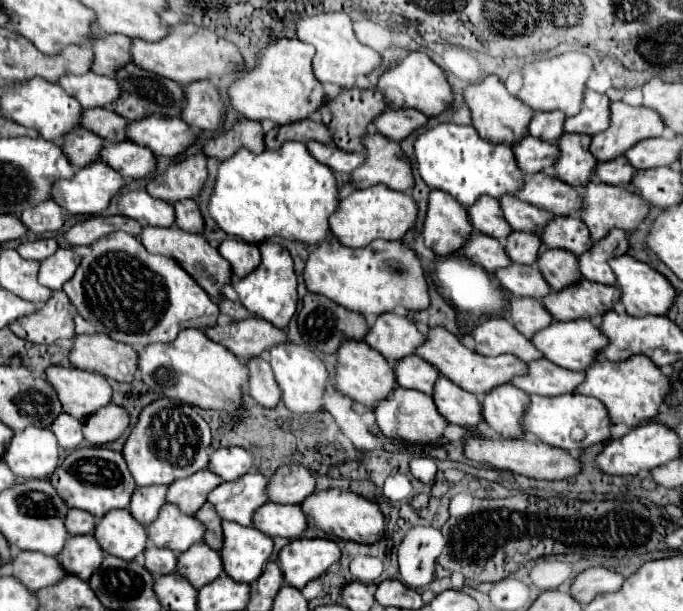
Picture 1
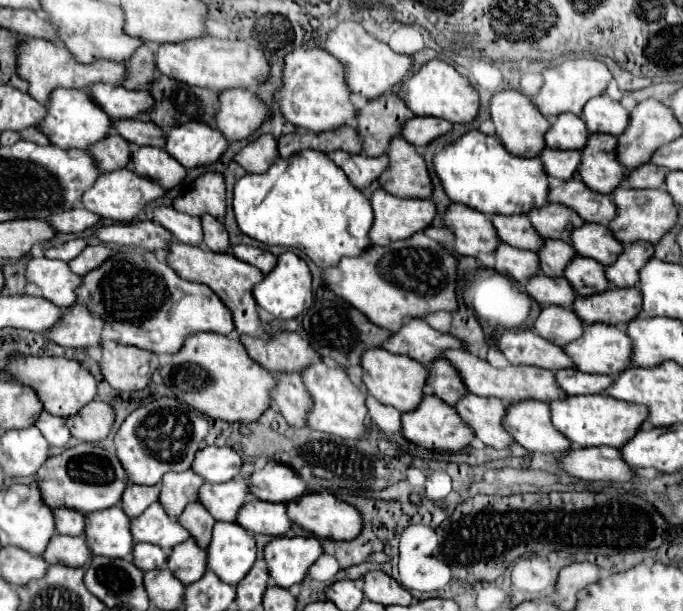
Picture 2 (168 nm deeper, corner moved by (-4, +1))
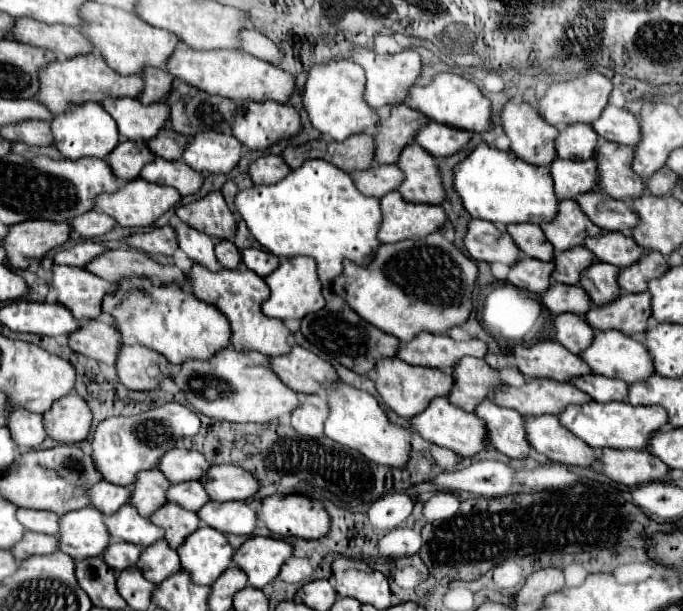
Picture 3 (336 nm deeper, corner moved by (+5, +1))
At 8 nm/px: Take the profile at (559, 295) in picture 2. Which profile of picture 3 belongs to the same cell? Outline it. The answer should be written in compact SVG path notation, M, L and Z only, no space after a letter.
M553 283L543 295L543 305L553 313L573 313L573 315L583 315L583 311L589 311L593 307L591 299L587 299L587 291L583 291L579 285L563 285L563 283Z

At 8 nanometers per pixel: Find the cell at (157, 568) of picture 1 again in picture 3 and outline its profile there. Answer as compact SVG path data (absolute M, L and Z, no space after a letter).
M109 543L107 551L103 553L105 563L115 571L123 571L127 567L133 567L141 555L143 547L135 547L131 543Z

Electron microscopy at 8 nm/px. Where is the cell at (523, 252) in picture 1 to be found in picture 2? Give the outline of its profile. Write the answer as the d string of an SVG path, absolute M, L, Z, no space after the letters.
M544 239L540 251L536 251L540 259L540 271L544 275L560 277L572 255L576 255L574 247L568 247L568 243L560 239Z

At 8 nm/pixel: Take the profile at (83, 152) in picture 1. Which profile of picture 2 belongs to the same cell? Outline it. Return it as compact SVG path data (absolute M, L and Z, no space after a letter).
M108 133L104 139L94 143L88 149L90 157L96 161L100 171L116 171L120 167L128 165L130 147L118 133Z

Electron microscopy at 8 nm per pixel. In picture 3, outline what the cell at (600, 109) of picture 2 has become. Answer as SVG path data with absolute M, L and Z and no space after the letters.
M613 105L605 107L603 115L593 123L593 129L599 133L599 137L613 143L629 145L629 147L637 147L641 139L639 119L627 109L619 109Z

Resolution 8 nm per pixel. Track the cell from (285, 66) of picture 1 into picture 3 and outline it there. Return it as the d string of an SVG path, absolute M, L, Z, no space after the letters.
M339 59L329 61L327 65L313 65L303 93L303 103L309 113L311 125L335 141L343 141L351 135L375 129L379 125L379 115L365 103L363 87L365 87L363 67L359 67L353 61Z

